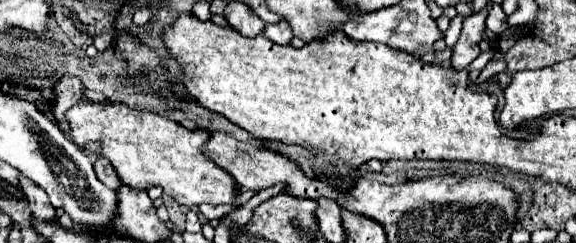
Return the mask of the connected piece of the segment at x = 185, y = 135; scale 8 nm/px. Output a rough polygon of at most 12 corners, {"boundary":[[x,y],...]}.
{"boundary":[[123,104],[67,110],[121,182],[179,204],[241,194],[203,154],[207,130]]}

